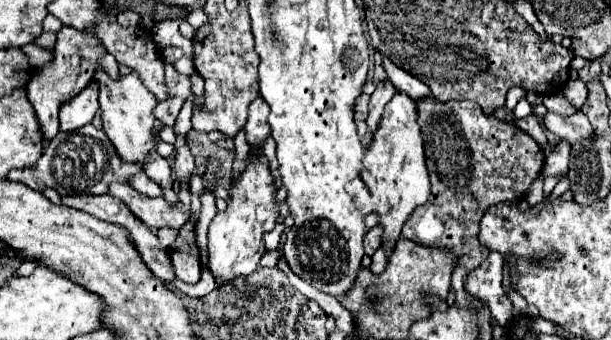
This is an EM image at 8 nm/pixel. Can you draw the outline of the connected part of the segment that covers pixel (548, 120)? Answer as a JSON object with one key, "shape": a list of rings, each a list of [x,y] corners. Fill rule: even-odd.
{"shape":[[[578,111],[572,117],[560,117],[554,113],[546,113],[542,117],[542,125],[552,131],[554,135],[570,141],[570,143],[578,143],[582,139],[592,139],[592,125],[588,123],[586,115],[582,111]]]}

